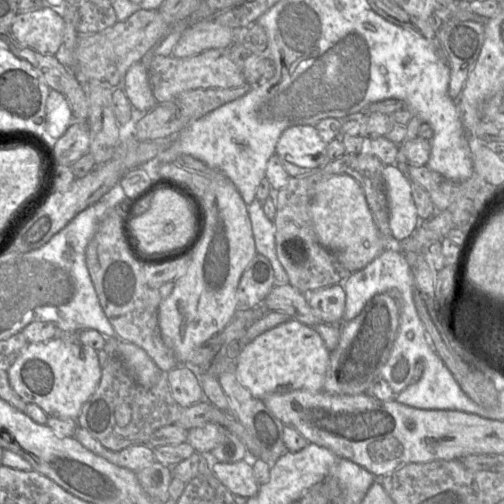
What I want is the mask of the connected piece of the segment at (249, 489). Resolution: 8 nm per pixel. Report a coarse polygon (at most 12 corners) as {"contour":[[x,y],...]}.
{"contour":[[213,462],[213,474],[233,494],[258,493],[252,465]]}

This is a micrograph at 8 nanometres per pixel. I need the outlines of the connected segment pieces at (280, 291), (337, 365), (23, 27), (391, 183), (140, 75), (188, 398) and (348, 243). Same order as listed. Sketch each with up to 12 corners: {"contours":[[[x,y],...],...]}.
{"contours":[[[290,284],[274,286],[263,304],[309,327],[323,323],[306,295]],[[374,296],[340,325],[323,391],[365,394],[400,328],[400,303]],[[43,8],[18,14],[10,31],[23,46],[56,55],[65,22]],[[385,165],[392,239],[408,238],[420,223],[404,174]],[[146,63],[128,69],[122,88],[133,107],[147,113],[158,104]],[[178,365],[167,376],[181,408],[204,400],[191,366]],[[360,184],[312,188],[319,243],[350,272],[386,249]]]}

